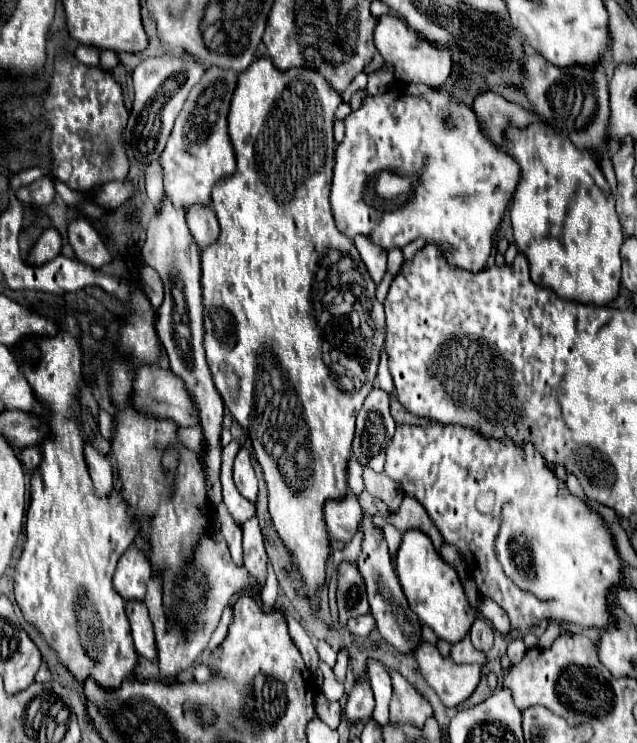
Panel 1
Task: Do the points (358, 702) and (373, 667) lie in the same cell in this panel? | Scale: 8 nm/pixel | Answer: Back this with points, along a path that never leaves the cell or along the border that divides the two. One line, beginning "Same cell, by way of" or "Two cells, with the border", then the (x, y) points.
Two cells, with the border (365, 671), (368, 673), (372, 685), (372, 692), (374, 693), (375, 708), (372, 714), (372, 718)

